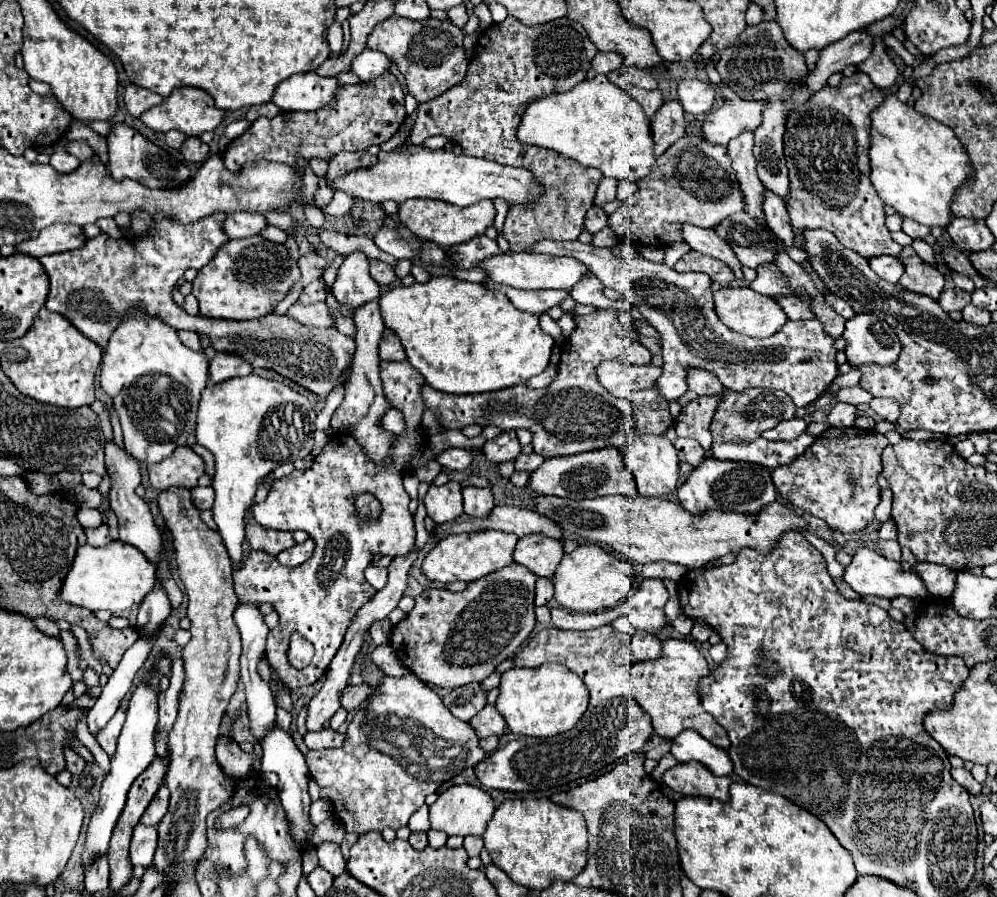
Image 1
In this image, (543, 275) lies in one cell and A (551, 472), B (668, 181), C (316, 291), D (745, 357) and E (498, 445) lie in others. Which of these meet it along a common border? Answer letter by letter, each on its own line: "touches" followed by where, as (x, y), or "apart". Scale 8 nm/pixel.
A: apart
B: apart
C: apart
D: touches (563, 256)
E: apart

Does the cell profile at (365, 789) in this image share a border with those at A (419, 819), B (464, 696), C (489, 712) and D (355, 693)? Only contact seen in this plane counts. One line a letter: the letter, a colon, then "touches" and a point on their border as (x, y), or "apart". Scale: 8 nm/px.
A: touches (414, 813)
B: touches (452, 713)
C: touches (474, 729)
D: touches (367, 700)

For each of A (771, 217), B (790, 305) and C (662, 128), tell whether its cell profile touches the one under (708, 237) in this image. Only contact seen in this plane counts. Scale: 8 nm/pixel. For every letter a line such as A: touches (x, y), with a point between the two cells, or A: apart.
A: apart
B: apart
C: apart

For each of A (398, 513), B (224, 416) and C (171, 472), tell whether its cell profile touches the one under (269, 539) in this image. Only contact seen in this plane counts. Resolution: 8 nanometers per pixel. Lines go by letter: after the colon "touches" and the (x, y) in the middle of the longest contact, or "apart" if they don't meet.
A: touches (265, 526)
B: touches (244, 523)
C: apart

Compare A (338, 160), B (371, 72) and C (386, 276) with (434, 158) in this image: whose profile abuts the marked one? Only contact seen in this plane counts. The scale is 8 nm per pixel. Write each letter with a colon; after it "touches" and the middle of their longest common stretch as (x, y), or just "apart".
A: touches (355, 169)
B: apart
C: apart

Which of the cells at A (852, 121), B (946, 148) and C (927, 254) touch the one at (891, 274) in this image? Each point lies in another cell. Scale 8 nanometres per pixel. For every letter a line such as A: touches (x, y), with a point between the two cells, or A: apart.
A: touches (884, 254)
B: apart
C: apart

